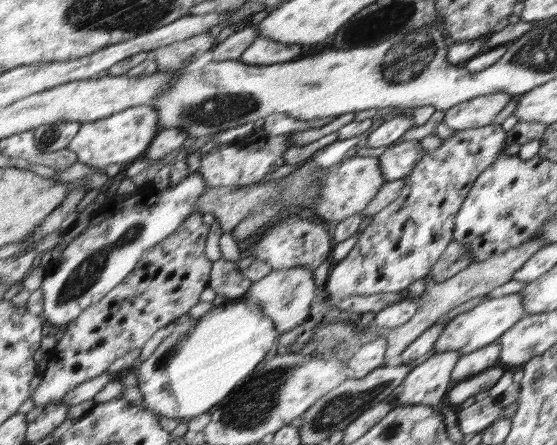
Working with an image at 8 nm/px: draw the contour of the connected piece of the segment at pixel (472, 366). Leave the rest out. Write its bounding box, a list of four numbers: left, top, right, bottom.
[451,341,499,385]

